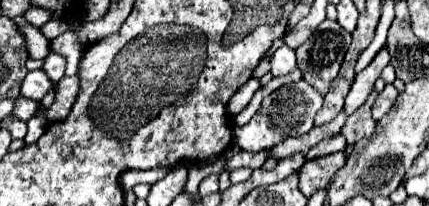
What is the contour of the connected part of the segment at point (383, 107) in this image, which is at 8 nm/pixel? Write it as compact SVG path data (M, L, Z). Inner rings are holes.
M386 85L384 91L378 95L378 99L372 105L372 119L376 119L376 121L382 119L382 115L386 115L390 111L392 103L396 101L396 95L398 95L396 87L394 85Z

